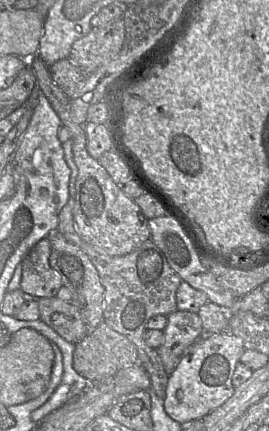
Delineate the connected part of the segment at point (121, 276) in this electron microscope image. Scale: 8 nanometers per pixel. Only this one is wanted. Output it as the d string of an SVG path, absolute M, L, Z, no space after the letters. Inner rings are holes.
M75 197L68 199L58 215L57 230L66 240L83 250L97 269L104 288L103 321L116 332L127 337L135 346L138 361L150 378L150 388L164 399L169 374L164 370L157 349L149 347L144 340L147 321L155 315L168 316L177 310L176 291L182 281L171 268L163 252L148 239L139 248L123 256L110 256L87 243L79 235L74 218Z

